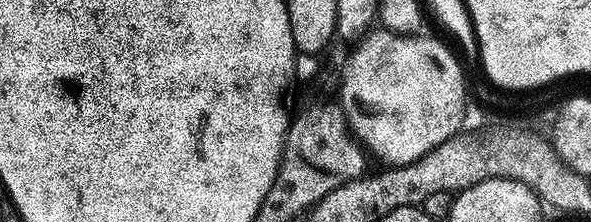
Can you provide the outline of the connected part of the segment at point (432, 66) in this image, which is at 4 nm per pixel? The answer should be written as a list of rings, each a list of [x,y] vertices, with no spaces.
[[[368,30],[352,46],[356,47],[350,48],[341,67],[337,92],[339,91],[339,99],[343,102],[341,104],[343,118],[352,136],[368,152],[371,150],[377,158],[384,159],[384,164],[399,167],[417,162],[435,146],[454,136],[456,128],[461,125],[464,106],[469,102],[467,83],[463,80],[460,56],[458,54],[455,56],[441,40],[434,39],[431,35],[419,35],[420,33],[398,35],[396,31],[375,30]]]

